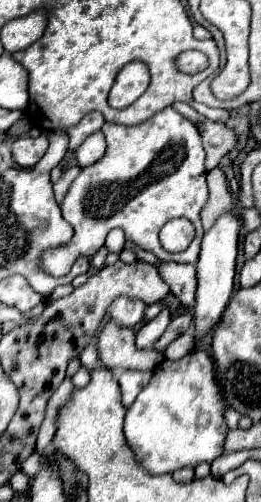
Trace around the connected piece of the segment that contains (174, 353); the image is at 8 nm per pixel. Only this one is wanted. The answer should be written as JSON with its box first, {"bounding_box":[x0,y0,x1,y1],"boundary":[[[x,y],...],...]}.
{"bounding_box":[164,331,194,361],"boundary":[[[188,331],[168,345],[168,349],[164,351],[164,357],[168,361],[176,361],[176,359],[182,359],[184,355],[188,355],[192,349],[194,349],[194,335]]]}

